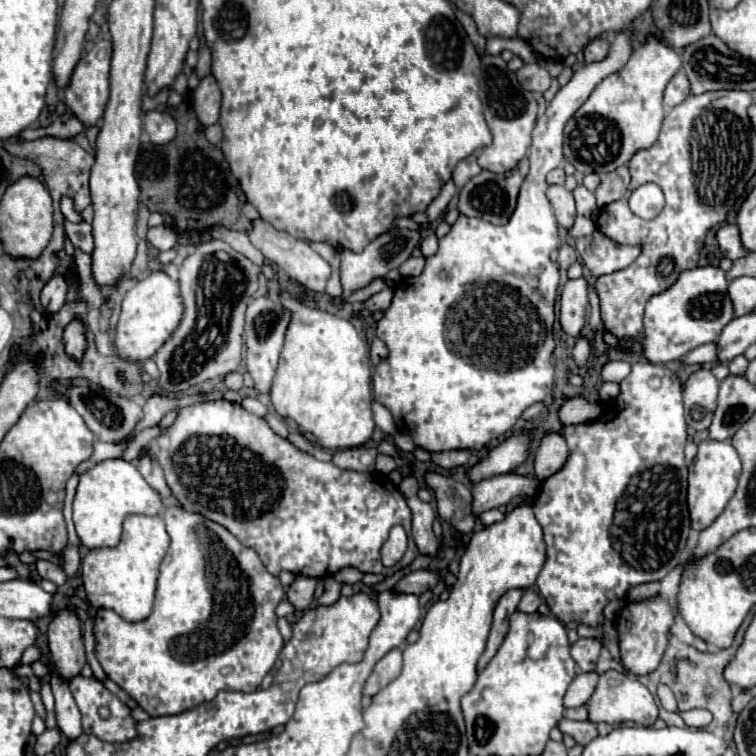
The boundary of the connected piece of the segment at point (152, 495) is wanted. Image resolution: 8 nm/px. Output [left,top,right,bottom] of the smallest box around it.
[73,458,163,550]

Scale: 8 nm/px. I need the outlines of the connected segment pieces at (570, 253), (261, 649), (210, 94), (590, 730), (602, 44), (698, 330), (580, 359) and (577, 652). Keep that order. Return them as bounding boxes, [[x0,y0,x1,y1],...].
[[557,244,577,270],[93,506,283,716],[193,74,221,126],[559,720,597,744],[585,38,609,64],[643,266,733,362],[573,338,589,366],[571,638,601,672]]

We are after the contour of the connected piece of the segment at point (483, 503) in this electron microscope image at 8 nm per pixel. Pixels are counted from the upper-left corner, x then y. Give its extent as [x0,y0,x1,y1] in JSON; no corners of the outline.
[473,472,539,516]

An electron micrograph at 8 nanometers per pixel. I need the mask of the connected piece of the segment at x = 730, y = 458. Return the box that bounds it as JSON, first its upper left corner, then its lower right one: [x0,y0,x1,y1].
[687,440,741,530]

